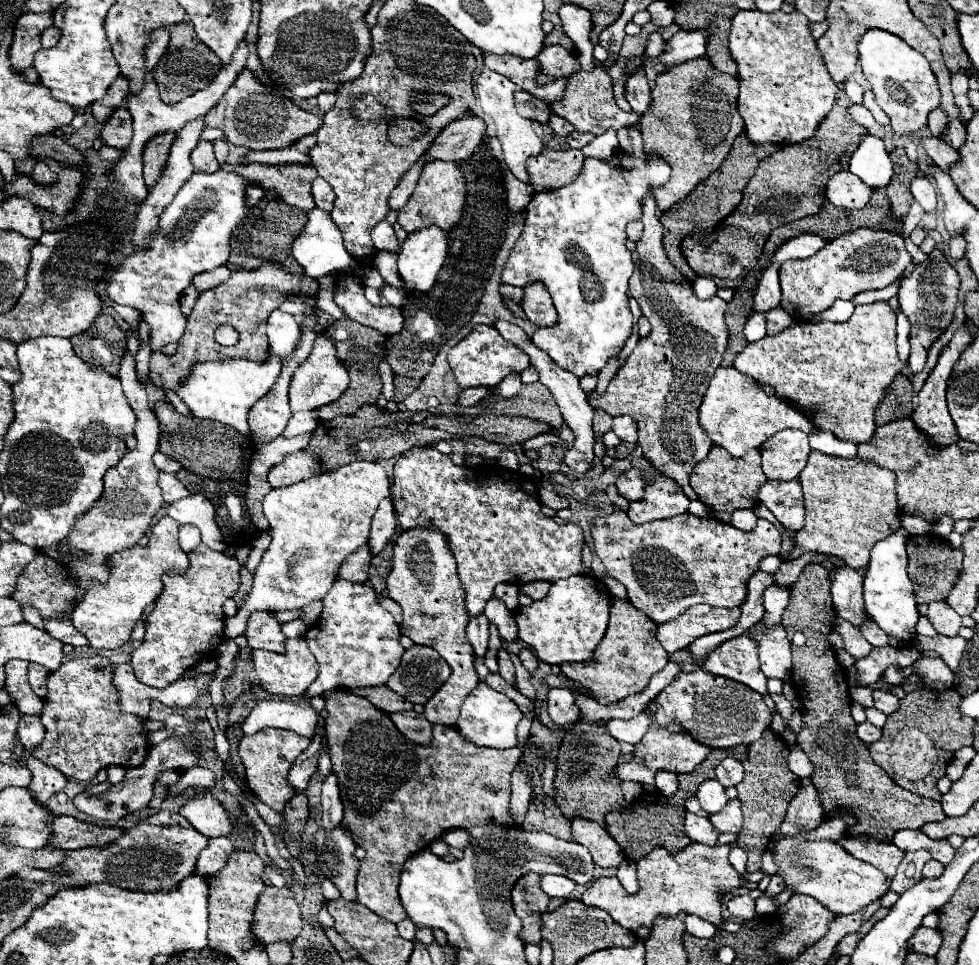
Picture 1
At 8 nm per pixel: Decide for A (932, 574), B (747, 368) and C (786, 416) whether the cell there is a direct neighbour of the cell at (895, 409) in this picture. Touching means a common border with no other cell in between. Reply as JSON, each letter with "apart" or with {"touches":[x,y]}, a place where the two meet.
{"A":"apart","B":{"touches":[883,396]},"C":"apart"}

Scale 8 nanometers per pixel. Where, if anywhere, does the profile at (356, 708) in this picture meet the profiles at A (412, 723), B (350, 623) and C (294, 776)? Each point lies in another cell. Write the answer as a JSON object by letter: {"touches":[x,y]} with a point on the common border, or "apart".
{"A":{"touches":[406,736]},"B":{"touches":[336,690]},"C":{"touches":[326,739]}}

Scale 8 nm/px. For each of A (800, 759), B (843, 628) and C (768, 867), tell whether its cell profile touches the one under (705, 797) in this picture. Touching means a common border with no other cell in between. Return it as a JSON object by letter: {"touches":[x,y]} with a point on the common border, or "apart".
{"A":"apart","B":"apart","C":"apart"}

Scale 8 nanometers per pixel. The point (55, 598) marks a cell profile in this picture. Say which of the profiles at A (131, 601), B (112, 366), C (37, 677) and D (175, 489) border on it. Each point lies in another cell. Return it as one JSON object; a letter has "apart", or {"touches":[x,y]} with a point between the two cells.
{"A":{"touches":[98,582]},"B":{"touches":[120,363]},"C":"apart","D":{"touches":[160,489]}}

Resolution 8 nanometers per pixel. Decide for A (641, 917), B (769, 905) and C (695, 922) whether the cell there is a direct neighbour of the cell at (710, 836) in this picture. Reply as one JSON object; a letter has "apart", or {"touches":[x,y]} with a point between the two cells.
{"A":{"touches":[704,844]},"B":"apart","C":"apart"}

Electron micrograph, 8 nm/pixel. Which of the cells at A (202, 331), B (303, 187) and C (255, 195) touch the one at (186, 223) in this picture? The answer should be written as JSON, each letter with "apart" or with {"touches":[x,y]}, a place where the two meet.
{"A":{"touches":[206,271]},"B":{"touches":[236,173]},"C":{"touches":[246,198]}}

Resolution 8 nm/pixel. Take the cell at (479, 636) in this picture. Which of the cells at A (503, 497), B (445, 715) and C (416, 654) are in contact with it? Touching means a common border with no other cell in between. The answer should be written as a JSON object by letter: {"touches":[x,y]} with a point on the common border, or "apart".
{"A":{"touches":[476,615]},"B":{"touches":[469,639]},"C":"apart"}

